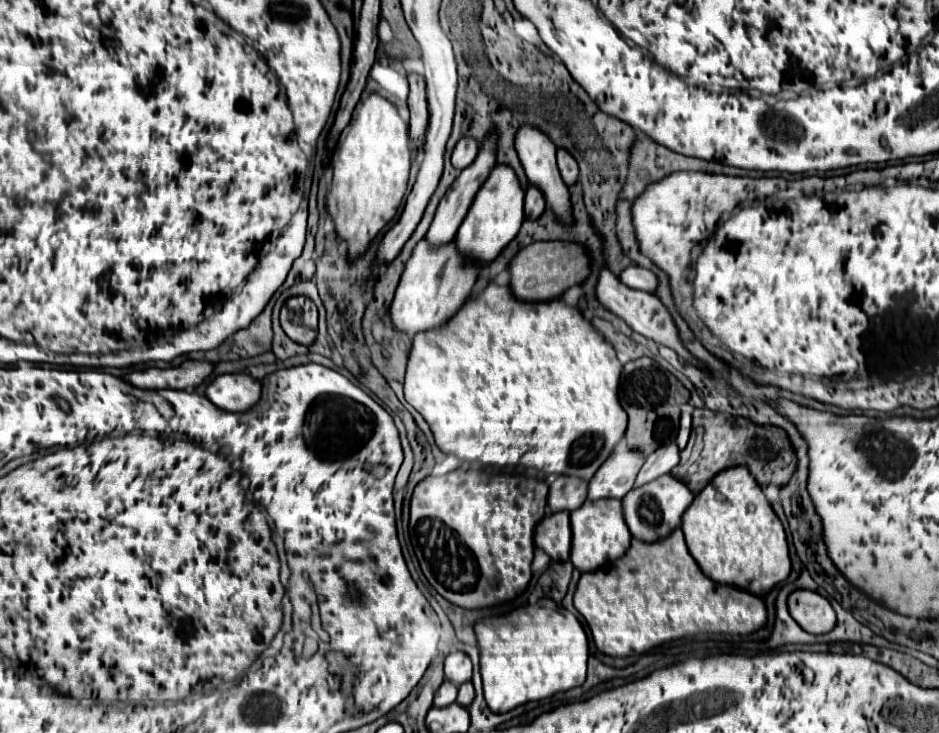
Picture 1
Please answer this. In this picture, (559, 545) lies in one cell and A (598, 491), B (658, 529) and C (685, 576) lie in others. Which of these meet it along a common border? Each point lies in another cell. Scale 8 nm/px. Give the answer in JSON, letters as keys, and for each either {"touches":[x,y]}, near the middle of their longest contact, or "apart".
{"A":"apart","B":"apart","C":"apart"}

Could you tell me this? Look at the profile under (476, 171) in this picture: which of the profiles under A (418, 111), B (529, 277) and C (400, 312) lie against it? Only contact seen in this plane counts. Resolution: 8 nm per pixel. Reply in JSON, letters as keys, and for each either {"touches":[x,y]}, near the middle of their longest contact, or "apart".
{"A":"apart","B":"apart","C":{"touches":[436,247]}}

